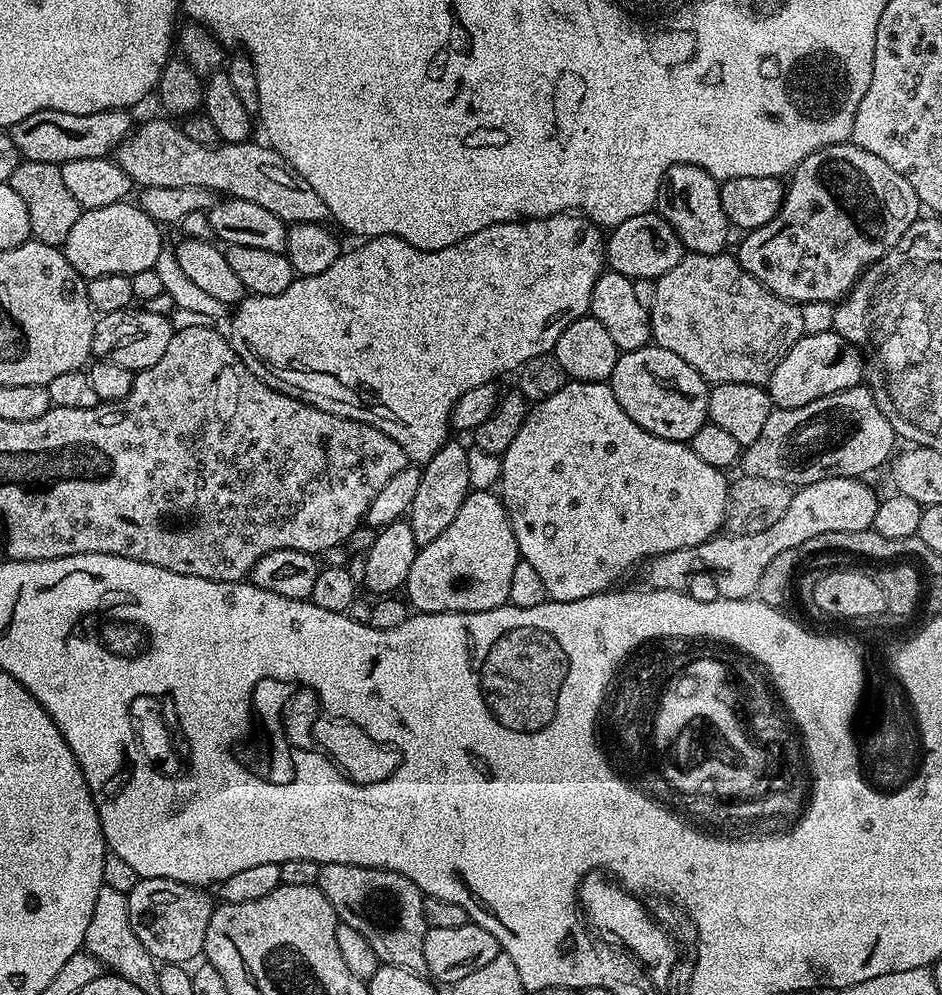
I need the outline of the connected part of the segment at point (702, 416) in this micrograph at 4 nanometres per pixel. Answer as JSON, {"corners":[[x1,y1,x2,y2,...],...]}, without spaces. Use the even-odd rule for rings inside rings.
{"corners":[[654,342,647,348,621,352,610,381,618,406,650,434,667,440,691,441,694,433,708,420,710,385,678,354,659,348]]}

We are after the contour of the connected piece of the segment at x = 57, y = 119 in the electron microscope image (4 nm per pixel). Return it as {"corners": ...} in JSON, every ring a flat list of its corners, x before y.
{"corners":[[123,108,102,110,98,114,66,114,62,110,42,110,22,118,22,122,12,125,10,135,14,146,18,146,21,157,34,162,65,164,78,158,105,159,133,131,134,123]]}

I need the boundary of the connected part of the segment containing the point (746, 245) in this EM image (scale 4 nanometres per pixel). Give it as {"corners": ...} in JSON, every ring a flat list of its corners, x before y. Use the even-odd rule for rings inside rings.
{"corners":[[851,142,831,144,810,154,791,172,778,214,774,214,766,226,758,226,745,235,748,237,740,244,738,259,754,279,783,300,801,306,831,305,851,293,861,272,878,263,898,238,910,230,921,212,922,205,914,194,914,186,910,186,898,170,890,170,878,154,870,154,870,150,862,150]]}

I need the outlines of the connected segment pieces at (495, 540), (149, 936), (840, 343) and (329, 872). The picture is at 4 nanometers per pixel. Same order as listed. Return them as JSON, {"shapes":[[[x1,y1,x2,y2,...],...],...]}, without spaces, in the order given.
{"shapes":[[[469,491,462,502,462,510,454,517,454,522,434,538,434,542,423,545,410,566,406,585,406,600,416,612,481,612,494,610,508,603,510,581,514,566,518,566,520,551,514,538,514,530,508,521,508,511,495,491]],[[143,877,130,890,128,894,128,905,130,906,130,926,134,934,138,934,138,942,146,946,146,950,152,956,152,959,164,964,182,964,191,965,191,960,195,956,199,957,204,950,206,942,206,928,210,926,214,900,207,896,203,887,195,884,183,884,174,882,166,878]],[[834,330,827,331,809,331,801,336,798,342,794,342,794,346,790,346,782,362,774,366,774,374,768,379,766,387,775,407,806,406,818,398,826,398,835,392,857,387,863,381,860,379,864,372,866,376,866,360,861,349,856,349,857,345,853,341,840,336]],[[334,862,320,866,315,885,322,890,326,902,330,902,330,906,336,911,337,921,346,926,354,926,358,934,366,937,381,964,402,966,411,972,423,973,425,971,426,954,422,954,422,946,426,946,426,934,429,930,424,913,425,895,418,886,414,886,414,882,410,882,410,878,385,868,367,868]]]}

